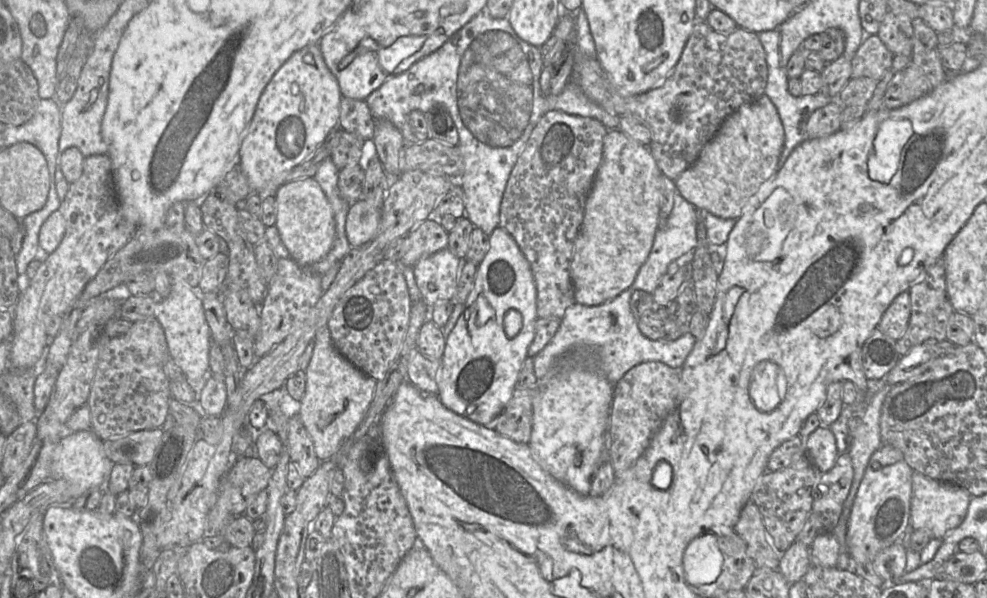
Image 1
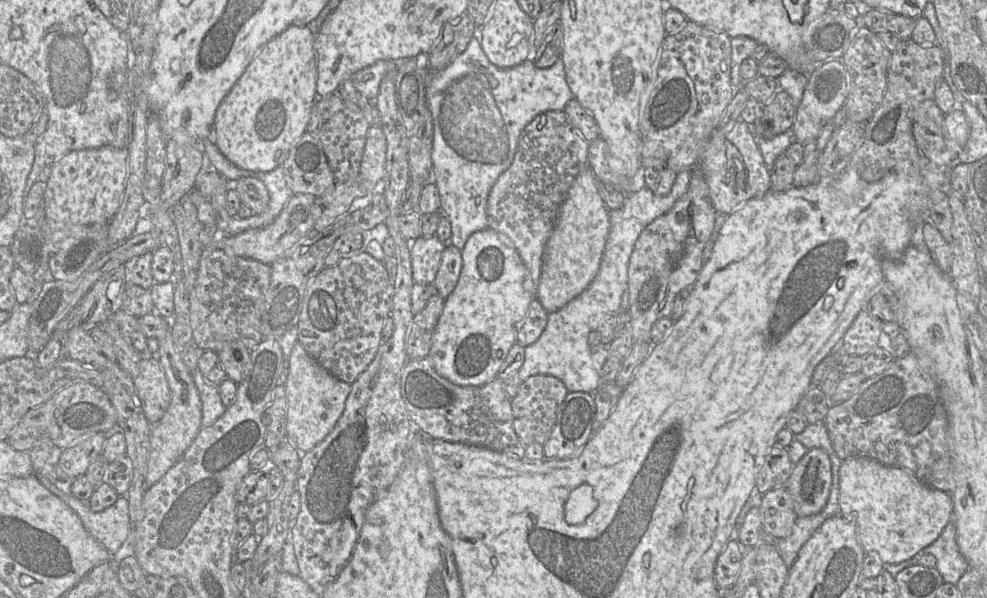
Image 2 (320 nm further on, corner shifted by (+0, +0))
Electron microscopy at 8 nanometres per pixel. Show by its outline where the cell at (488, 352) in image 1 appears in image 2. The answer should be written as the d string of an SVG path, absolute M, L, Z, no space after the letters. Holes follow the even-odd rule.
M491 229L475 232L468 238L464 248L461 250L461 255L462 270L460 277L455 289L445 299L443 311L433 332L431 348L428 357L430 358L435 371L452 383L460 386L481 386L497 377L499 368L507 357L509 350L517 342L516 332L527 315L530 303L534 298L534 291L524 263L522 262L510 239L505 235L498 235Z

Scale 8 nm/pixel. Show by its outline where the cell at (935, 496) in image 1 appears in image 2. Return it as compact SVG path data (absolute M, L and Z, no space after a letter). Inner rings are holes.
M871 458L844 459L839 469L839 486L839 514L855 523L866 556L875 552L885 565L899 563L915 556L937 540L953 517L953 500L950 493L925 484L906 469L888 466Z

